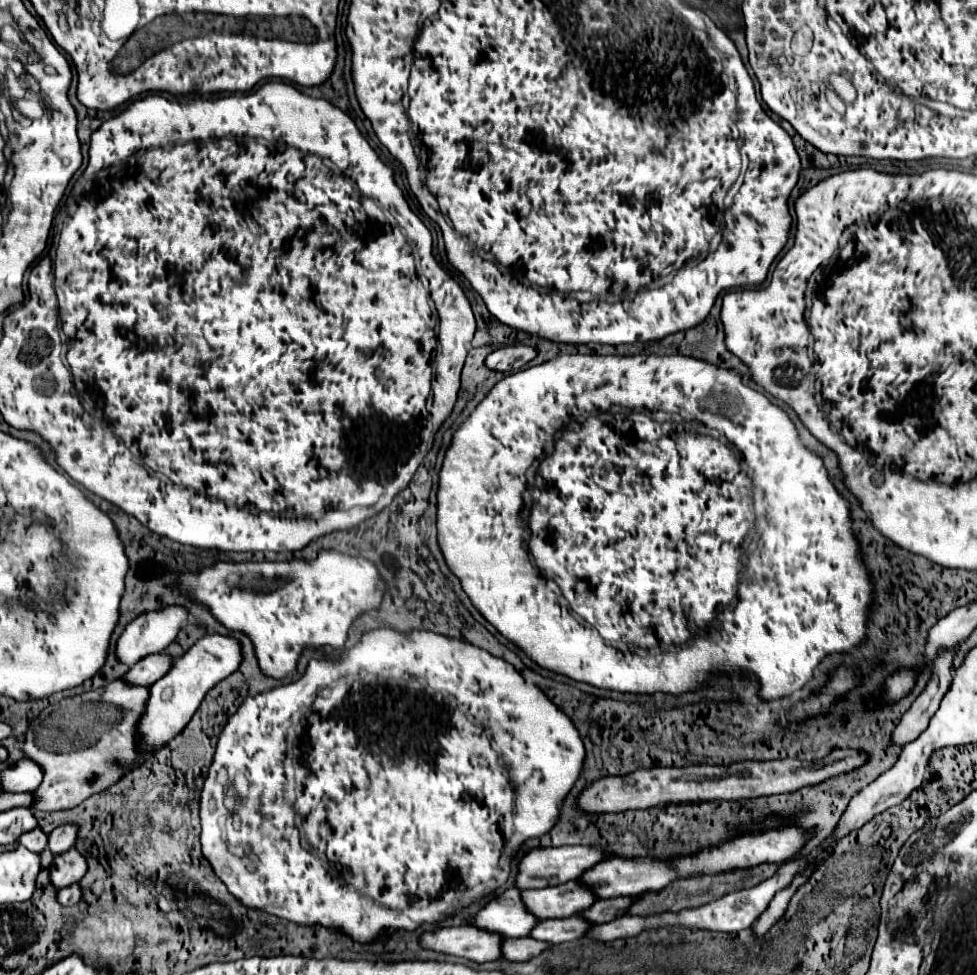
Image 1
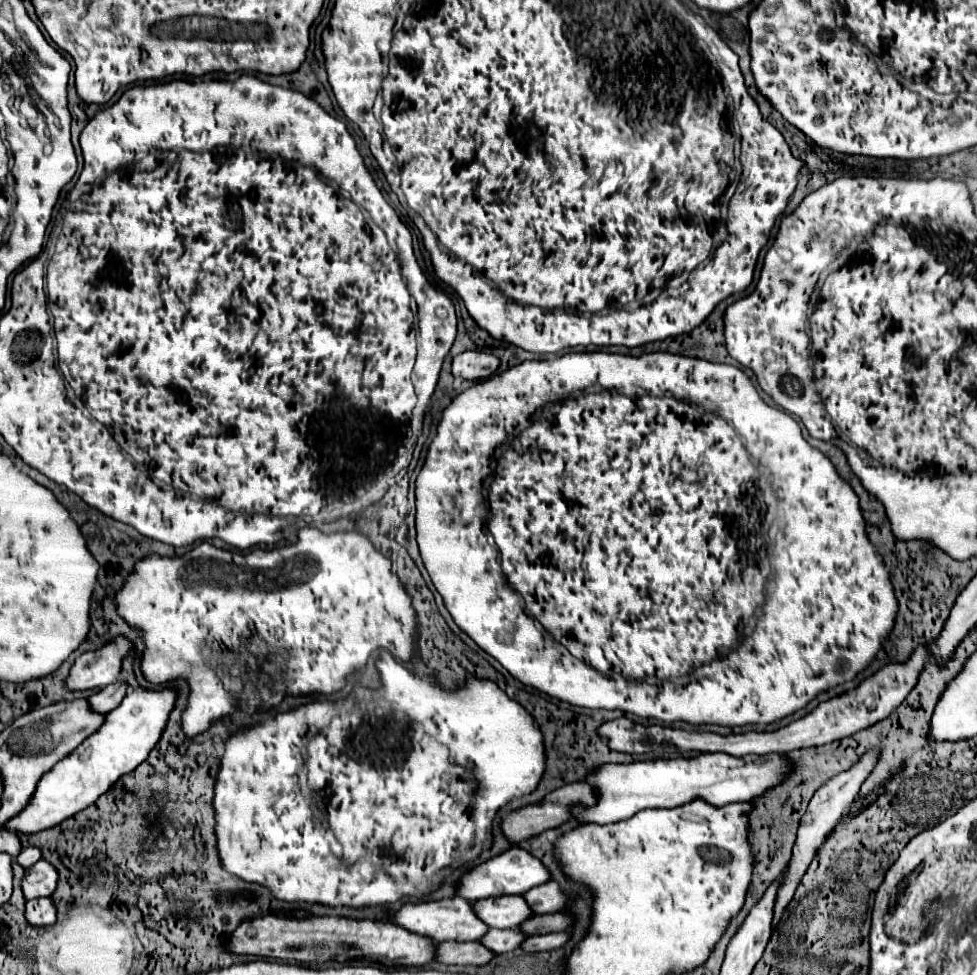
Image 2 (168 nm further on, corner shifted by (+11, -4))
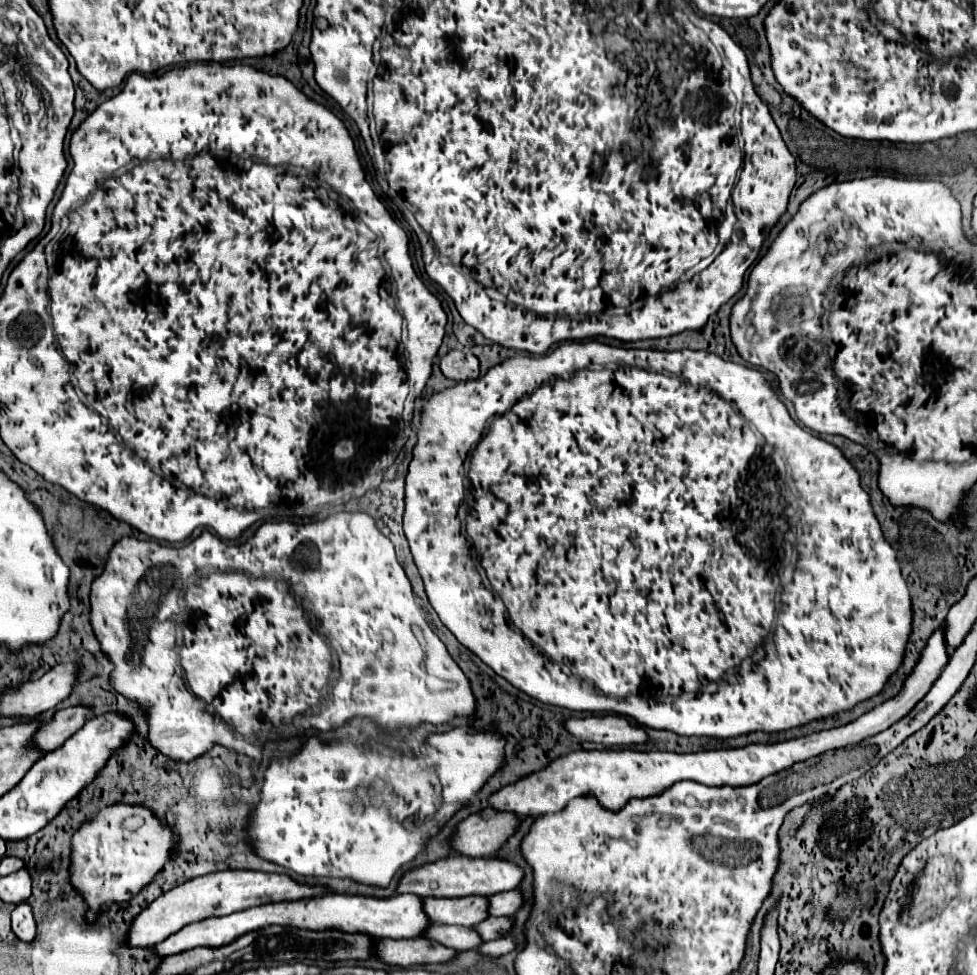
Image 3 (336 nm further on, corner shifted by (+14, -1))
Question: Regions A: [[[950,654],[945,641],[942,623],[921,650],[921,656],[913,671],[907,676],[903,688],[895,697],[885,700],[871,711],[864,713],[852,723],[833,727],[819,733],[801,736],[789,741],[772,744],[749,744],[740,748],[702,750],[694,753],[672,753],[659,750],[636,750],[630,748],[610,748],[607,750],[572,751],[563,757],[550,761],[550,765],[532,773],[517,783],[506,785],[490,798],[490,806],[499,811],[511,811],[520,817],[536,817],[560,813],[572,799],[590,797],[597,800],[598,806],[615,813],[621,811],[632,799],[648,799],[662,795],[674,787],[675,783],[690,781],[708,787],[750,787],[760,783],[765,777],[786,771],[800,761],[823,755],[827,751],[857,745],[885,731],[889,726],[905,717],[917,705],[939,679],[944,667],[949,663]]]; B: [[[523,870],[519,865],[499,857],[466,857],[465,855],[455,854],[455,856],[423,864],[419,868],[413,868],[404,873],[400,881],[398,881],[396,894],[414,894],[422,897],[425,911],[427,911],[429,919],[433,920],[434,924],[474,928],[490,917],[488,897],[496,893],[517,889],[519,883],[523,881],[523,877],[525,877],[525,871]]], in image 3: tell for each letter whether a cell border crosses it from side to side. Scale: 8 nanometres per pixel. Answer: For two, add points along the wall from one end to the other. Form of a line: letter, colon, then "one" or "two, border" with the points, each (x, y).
A: one
B: two, border (423, 898), (428, 896), (465, 896), (468, 894), (481, 894), (487, 898)

